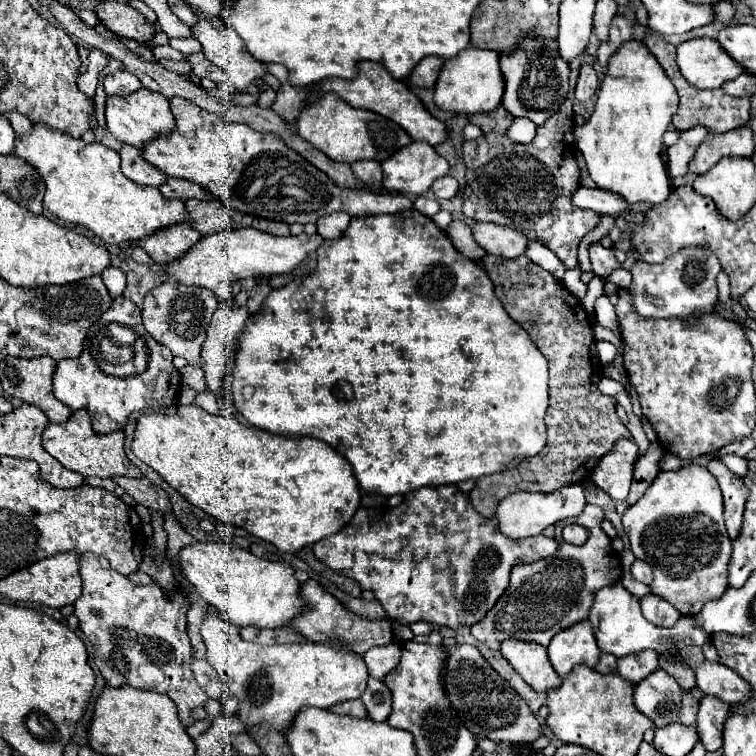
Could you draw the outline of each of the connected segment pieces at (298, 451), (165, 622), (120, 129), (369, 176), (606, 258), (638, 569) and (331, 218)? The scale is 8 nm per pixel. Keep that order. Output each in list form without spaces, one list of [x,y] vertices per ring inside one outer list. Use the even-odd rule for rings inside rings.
[[[195,404],[181,406],[173,416],[143,414],[137,420],[133,452],[187,502],[205,510],[213,518],[271,542],[281,552],[297,552],[339,532],[361,504],[361,488],[351,464],[325,442],[309,436],[271,434],[243,424],[229,414],[209,414]]]
[[[81,554],[79,572],[83,578],[83,594],[73,604],[75,616],[79,618],[79,628],[93,644],[95,664],[101,670],[107,684],[113,688],[135,686],[135,688],[145,688],[145,690],[167,694],[177,704],[181,722],[185,724],[185,728],[189,728],[195,722],[191,716],[191,710],[197,706],[205,706],[209,696],[195,682],[193,672],[189,668],[193,656],[191,656],[191,642],[187,636],[187,620],[185,620],[185,612],[189,608],[187,600],[179,594],[169,598],[165,590],[159,588],[157,584],[147,584],[147,586],[133,584],[127,576],[115,572],[107,564],[107,560],[103,560],[103,556],[97,556],[97,554]]]
[[[137,90],[129,96],[107,96],[105,106],[105,118],[107,118],[107,130],[121,142],[141,148],[147,140],[157,138],[161,132],[167,134],[173,130],[175,120],[169,108],[169,100],[157,92],[151,90]]]
[[[359,160],[355,164],[351,164],[351,170],[355,172],[355,176],[367,184],[373,186],[381,186],[381,166],[375,160]]]
[[[593,242],[589,246],[589,256],[591,256],[591,264],[593,264],[593,274],[595,276],[609,276],[613,270],[621,268],[621,264],[617,262],[615,254],[611,248],[603,248],[599,242]]]
[[[635,560],[635,562],[633,562],[631,574],[633,574],[635,580],[639,580],[639,582],[643,582],[643,584],[651,584],[651,580],[653,580],[653,570],[651,570],[651,566],[649,566],[647,562],[643,562],[643,560]]]
[[[333,212],[333,214],[317,220],[317,232],[323,238],[339,238],[347,230],[349,220],[351,220],[351,216],[347,212]]]

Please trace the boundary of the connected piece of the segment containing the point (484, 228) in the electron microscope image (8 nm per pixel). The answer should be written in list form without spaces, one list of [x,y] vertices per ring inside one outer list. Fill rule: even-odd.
[[[475,224],[473,236],[487,254],[501,258],[517,258],[527,248],[527,236],[523,232],[499,224]]]

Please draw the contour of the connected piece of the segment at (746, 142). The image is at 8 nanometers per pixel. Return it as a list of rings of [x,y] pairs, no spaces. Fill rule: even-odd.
[[[739,126],[727,134],[709,134],[707,140],[699,144],[693,160],[689,162],[689,172],[707,172],[725,156],[751,158],[753,146],[753,132],[749,126]]]

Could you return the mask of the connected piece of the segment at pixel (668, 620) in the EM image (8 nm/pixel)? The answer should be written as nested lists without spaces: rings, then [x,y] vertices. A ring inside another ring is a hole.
[[[655,594],[645,596],[641,600],[641,608],[643,608],[643,616],[655,626],[673,626],[681,616],[675,606],[671,606],[667,600]]]

